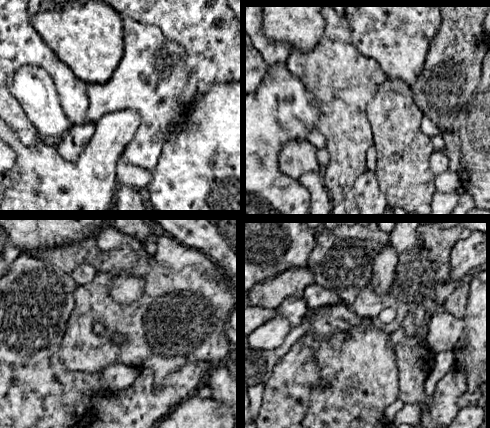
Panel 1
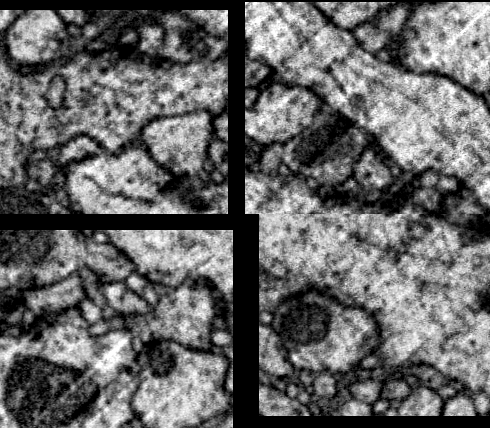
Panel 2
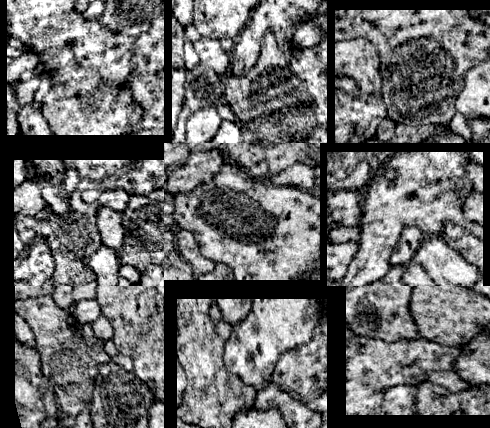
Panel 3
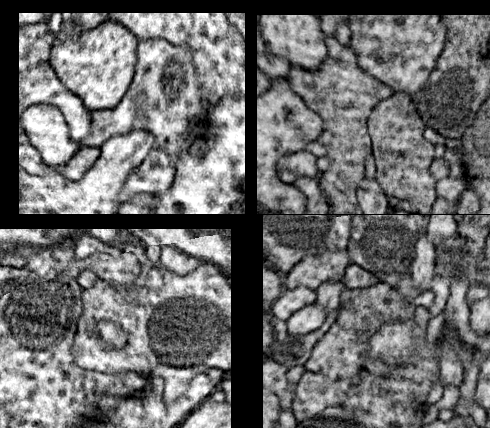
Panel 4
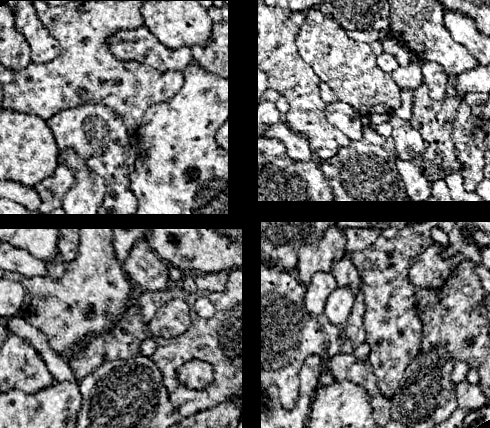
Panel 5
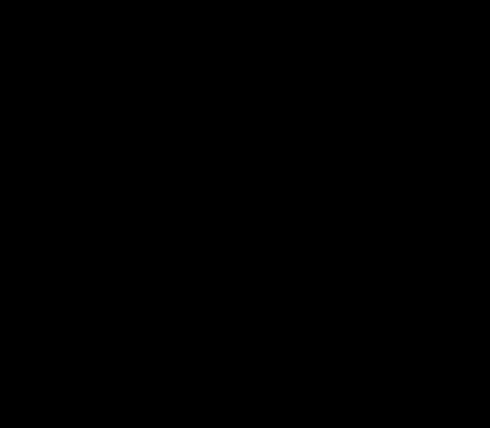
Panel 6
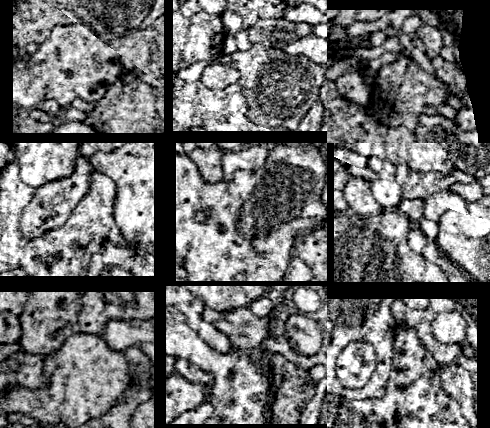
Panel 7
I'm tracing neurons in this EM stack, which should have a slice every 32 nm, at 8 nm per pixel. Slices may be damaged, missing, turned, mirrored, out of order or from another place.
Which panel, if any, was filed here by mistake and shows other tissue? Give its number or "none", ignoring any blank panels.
2

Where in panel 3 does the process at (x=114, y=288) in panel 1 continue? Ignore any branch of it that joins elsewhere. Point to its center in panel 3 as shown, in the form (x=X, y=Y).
(x=340, y=135)

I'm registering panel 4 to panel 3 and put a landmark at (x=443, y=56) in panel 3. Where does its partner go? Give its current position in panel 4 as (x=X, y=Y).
(x=12, y=321)

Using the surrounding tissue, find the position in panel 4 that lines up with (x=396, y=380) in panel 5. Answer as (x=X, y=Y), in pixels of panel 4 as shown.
(x=313, y=412)

